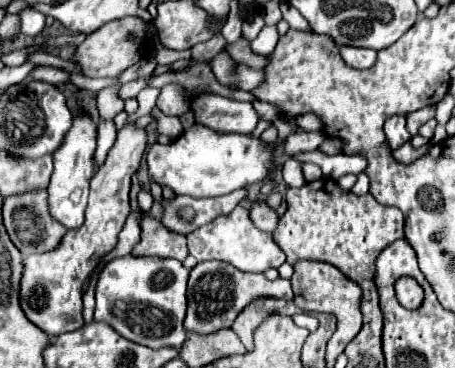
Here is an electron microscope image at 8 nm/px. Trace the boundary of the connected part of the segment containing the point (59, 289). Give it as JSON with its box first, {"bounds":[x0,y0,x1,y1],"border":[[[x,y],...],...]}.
{"bounds":[20,124,144,336],"border":[[[134,124],[126,126],[124,130],[118,130],[118,138],[108,152],[102,170],[90,182],[90,198],[82,230],[68,230],[60,246],[52,252],[32,254],[24,258],[24,272],[20,282],[22,312],[48,336],[60,336],[64,332],[82,328],[82,284],[96,268],[98,260],[118,242],[118,232],[122,230],[124,220],[130,212],[130,176],[138,170],[144,150],[144,130],[134,128]]]}

